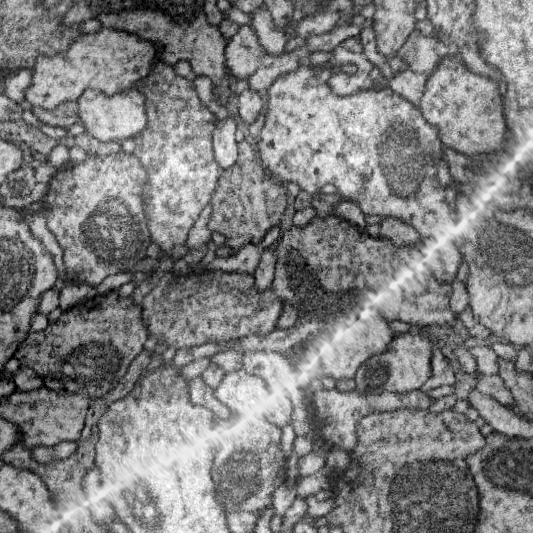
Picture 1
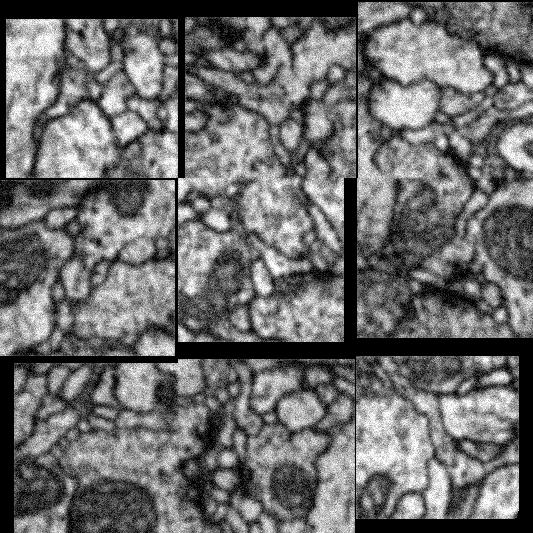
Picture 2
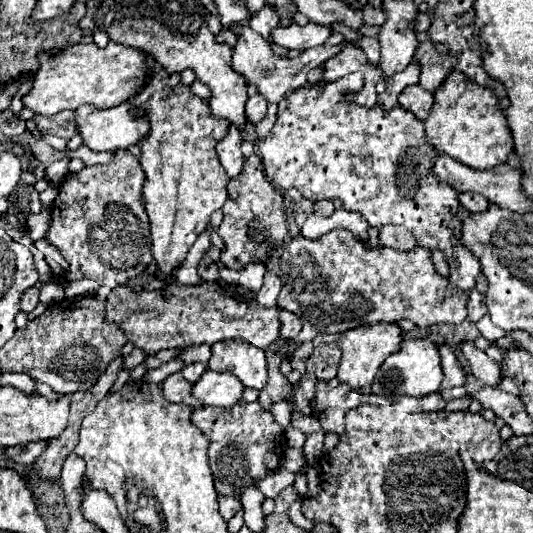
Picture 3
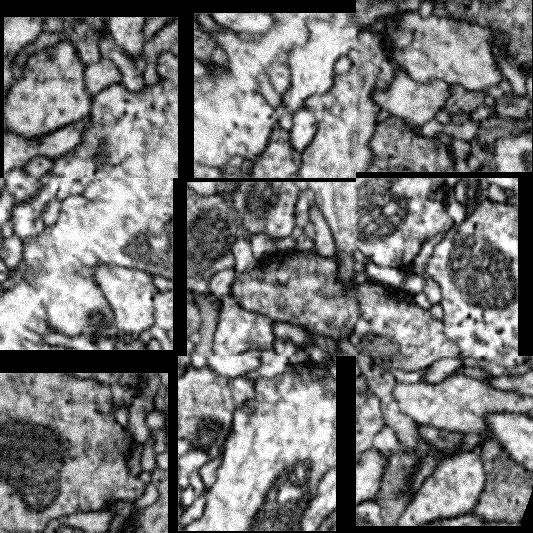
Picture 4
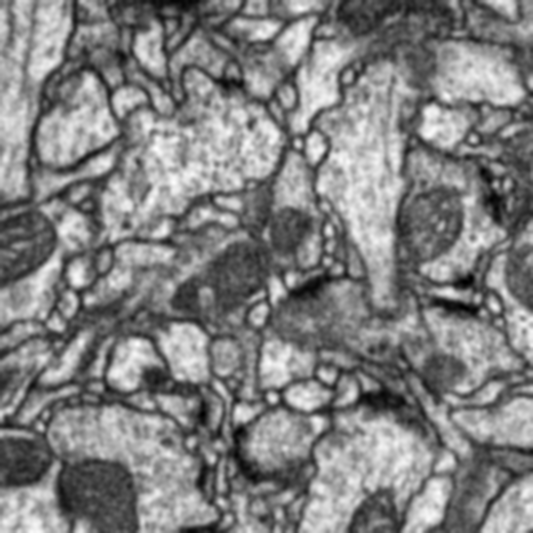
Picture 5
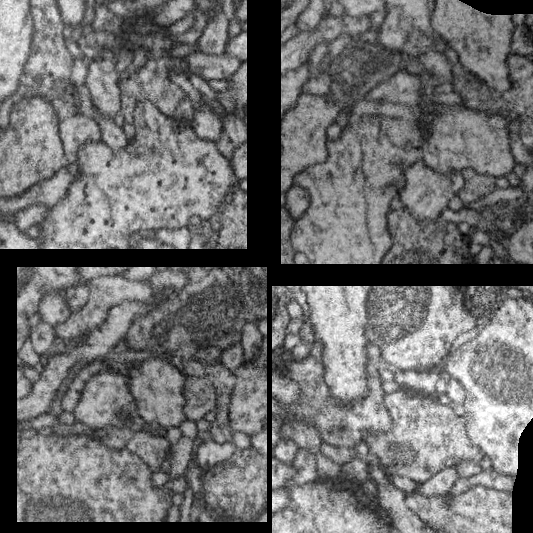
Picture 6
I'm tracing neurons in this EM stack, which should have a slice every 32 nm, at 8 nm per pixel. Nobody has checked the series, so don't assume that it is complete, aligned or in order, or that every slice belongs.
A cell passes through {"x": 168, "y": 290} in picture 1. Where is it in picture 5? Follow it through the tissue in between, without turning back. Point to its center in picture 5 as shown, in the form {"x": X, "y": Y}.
{"x": 376, "y": 339}

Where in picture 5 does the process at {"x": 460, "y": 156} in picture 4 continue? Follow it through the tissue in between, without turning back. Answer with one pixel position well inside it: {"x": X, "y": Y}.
{"x": 496, "y": 170}

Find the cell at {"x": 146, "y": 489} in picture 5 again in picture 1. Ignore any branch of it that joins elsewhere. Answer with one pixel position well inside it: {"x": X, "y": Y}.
{"x": 407, "y": 494}

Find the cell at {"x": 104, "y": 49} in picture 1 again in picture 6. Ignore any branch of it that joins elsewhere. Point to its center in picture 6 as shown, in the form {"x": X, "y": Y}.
{"x": 457, "y": 137}

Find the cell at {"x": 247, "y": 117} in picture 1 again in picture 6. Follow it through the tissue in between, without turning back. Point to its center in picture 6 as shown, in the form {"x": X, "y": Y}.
{"x": 238, "y": 133}

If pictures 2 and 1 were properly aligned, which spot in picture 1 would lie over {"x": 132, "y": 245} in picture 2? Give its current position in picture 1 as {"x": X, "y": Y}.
{"x": 400, "y": 222}

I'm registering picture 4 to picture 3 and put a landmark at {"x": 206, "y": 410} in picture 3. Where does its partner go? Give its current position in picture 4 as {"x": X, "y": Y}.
{"x": 239, "y": 381}

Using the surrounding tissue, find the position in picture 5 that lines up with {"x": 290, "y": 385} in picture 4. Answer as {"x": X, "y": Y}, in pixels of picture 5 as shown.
{"x": 365, "y": 415}

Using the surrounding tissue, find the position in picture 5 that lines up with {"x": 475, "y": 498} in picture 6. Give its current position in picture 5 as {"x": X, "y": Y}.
{"x": 520, "y": 408}

